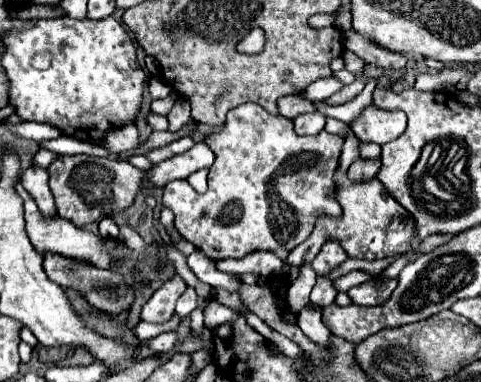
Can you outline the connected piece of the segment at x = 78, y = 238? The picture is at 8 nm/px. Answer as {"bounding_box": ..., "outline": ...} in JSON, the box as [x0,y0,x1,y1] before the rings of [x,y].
{"bounding_box":[16,183,112,267],"outline":[[[16,183],[16,193],[22,197],[24,201],[24,219],[26,219],[26,235],[30,237],[30,243],[34,245],[34,249],[38,249],[38,253],[58,253],[62,257],[72,257],[72,259],[90,259],[94,265],[98,267],[108,267],[112,263],[110,259],[110,253],[106,249],[106,243],[102,237],[96,237],[94,233],[86,231],[86,229],[80,229],[80,227],[74,227],[72,221],[66,221],[62,217],[56,217],[56,219],[46,219],[42,217],[42,213],[38,211],[34,199],[26,193],[26,189]]]}

